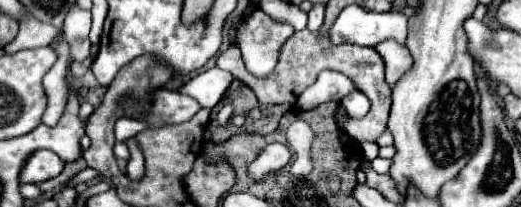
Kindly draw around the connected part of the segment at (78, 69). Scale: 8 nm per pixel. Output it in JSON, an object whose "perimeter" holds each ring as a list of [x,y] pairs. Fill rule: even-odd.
{"perimeter":[[[88,56],[86,60],[82,60],[82,62],[72,62],[70,64],[70,72],[72,72],[72,76],[74,78],[80,78],[80,76],[84,76],[88,70],[90,70],[90,66],[92,66],[92,56]]]}

